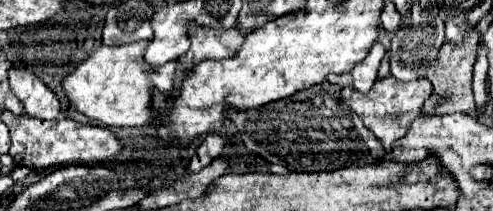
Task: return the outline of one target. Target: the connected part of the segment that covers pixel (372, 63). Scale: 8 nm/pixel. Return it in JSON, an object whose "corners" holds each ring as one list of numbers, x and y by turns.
{"corners":[[376,42,370,48,368,56,360,64,356,64,352,72,334,76,334,82,338,82,340,86,352,86,358,92,368,92,372,88,372,84,376,82,376,74,378,74,380,60,384,58,384,54,386,54,386,48,380,42]]}

